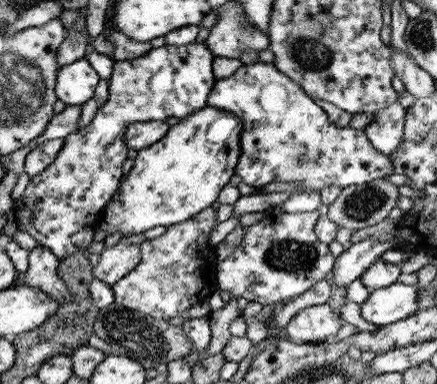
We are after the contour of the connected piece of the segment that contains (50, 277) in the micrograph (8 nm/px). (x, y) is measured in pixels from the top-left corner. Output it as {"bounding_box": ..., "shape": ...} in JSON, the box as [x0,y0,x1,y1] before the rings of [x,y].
{"bounding_box":[22,244,72,304],"shape":[[[41,244],[28,251],[27,269],[24,271],[22,285],[40,288],[55,299],[59,304],[72,303],[72,297],[57,276],[57,265],[60,259],[56,258],[46,247]]]}

